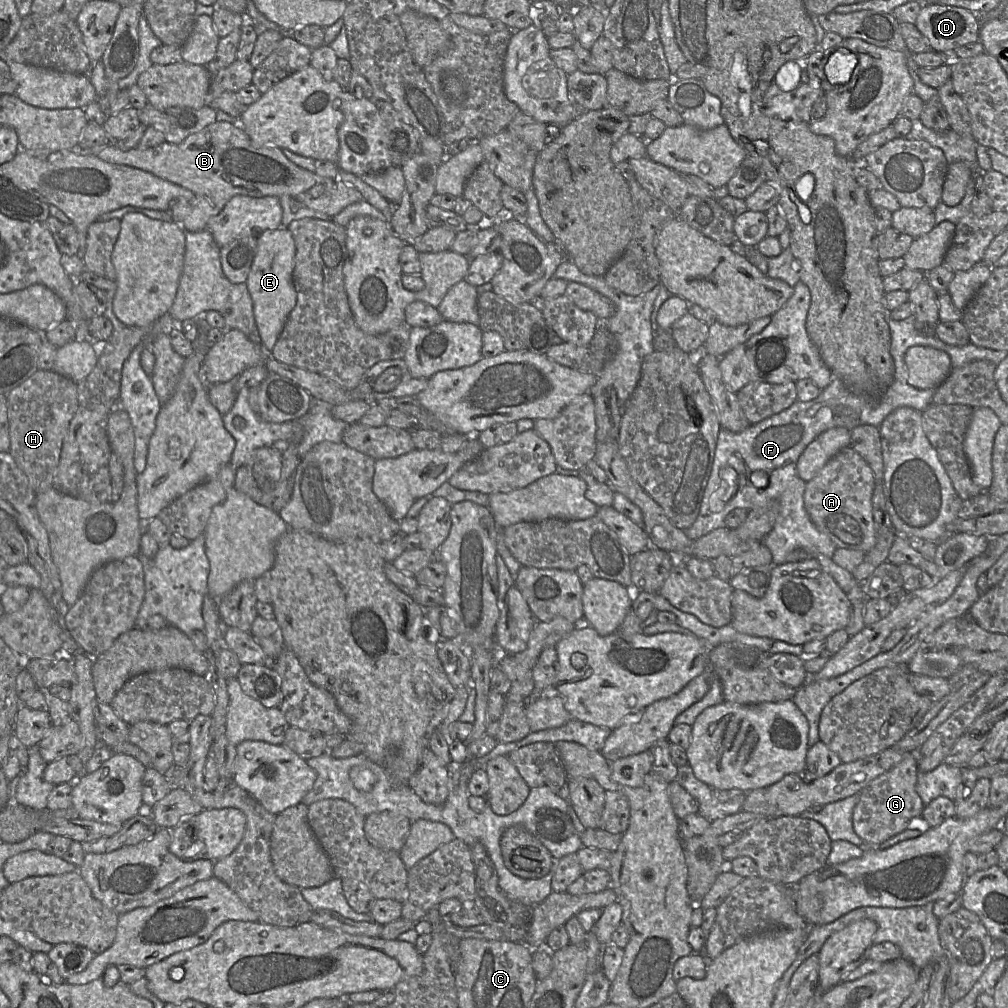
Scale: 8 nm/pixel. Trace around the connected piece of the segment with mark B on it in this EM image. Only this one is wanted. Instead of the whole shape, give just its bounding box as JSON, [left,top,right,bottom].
[71,121,364,232]

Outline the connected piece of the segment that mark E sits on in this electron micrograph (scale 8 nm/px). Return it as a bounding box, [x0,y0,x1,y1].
[246,227,297,353]

